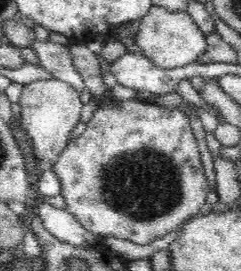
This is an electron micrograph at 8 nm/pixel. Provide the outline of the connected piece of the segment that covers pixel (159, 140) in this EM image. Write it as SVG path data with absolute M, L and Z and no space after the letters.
M136 98L100 101L86 125L88 128L69 140L51 167L62 182L61 195L68 205L66 210L89 232L102 238L114 237L148 245L186 225L207 208L209 184L198 141L184 111L154 106Z

